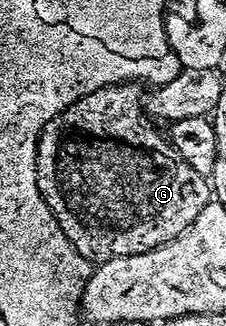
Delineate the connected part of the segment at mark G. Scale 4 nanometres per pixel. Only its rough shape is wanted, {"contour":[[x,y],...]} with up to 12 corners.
{"contour":[[137,83],[70,104],[36,145],[38,192],[93,264],[150,252],[209,179]]}

